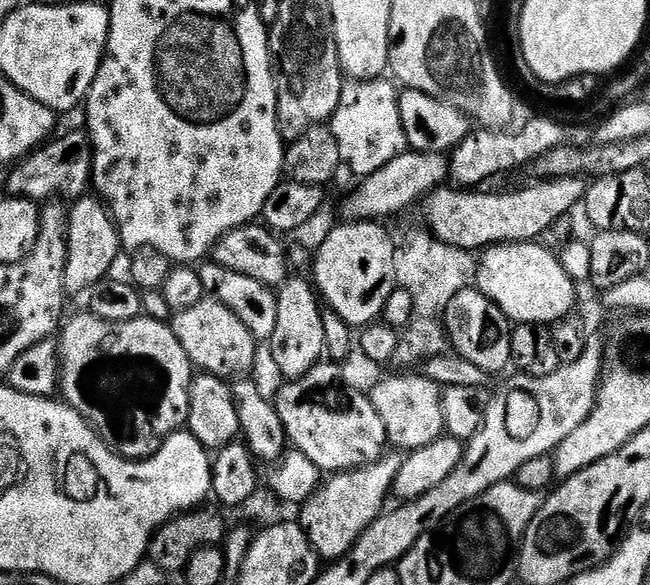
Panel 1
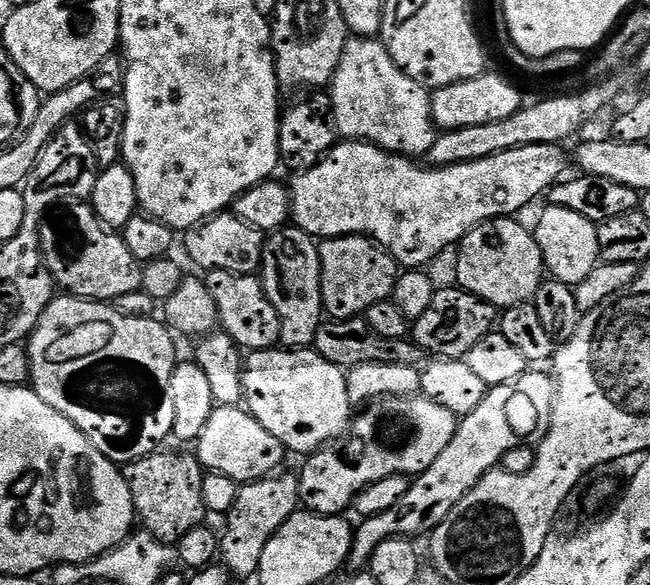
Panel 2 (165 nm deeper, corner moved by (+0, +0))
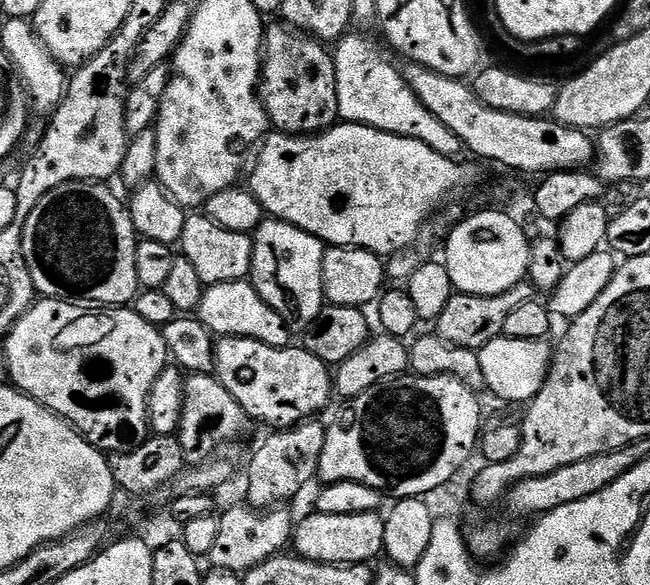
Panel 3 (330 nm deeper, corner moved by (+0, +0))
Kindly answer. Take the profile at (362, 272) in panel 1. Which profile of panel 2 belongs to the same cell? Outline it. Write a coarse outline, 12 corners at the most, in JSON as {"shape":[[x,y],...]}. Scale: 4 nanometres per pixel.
{"shape":[[366,236],[319,245],[333,321],[391,297],[396,259]]}

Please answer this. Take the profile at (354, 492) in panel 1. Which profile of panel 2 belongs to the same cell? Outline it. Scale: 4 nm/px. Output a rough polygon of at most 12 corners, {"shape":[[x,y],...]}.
{"shape":[[382,396],[298,472],[309,512],[344,516],[382,478],[415,478],[458,417]]}

